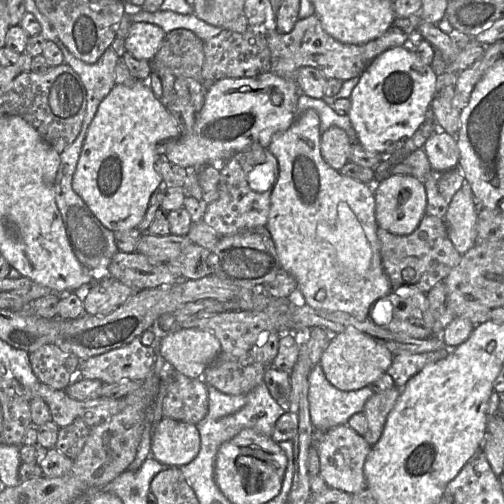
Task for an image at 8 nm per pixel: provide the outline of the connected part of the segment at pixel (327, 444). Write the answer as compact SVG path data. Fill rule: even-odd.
M348 424L335 426L327 432L319 432L314 428L313 446L318 448L320 475L329 488L335 488L350 494L367 488L364 464L372 446Z

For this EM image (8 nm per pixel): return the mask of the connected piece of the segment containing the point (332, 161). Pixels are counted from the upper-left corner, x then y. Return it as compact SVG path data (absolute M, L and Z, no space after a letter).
M330 127L321 134L320 147L325 162L337 171L349 161L351 142L347 133L339 127Z

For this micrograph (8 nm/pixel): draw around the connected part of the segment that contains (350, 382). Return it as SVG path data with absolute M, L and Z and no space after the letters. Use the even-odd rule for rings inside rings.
M342 332L330 335L330 342L322 354L319 365L327 380L343 391L354 391L369 386L387 372L393 353L375 339L361 332Z

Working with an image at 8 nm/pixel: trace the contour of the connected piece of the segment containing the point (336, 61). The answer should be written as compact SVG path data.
M315 14L299 19L289 33L281 34L277 30L265 32L271 54L270 72L293 81L295 71L304 66L317 69L327 79L346 81L360 77L376 57L388 49L404 46L408 39L408 35L402 29L392 25L382 36L365 44L345 44L327 34Z

